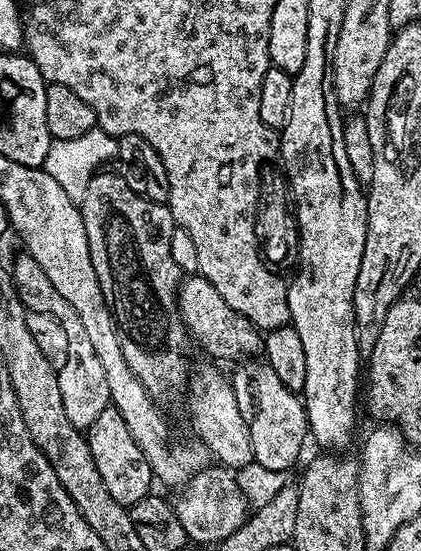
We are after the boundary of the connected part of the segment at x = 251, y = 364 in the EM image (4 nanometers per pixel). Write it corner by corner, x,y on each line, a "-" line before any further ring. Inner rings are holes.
242,360
234,367
234,395
236,404
240,404
240,416
244,416
248,426
254,461
268,469
292,471
306,446
306,438
308,442
305,402
281,383
280,376
265,360

